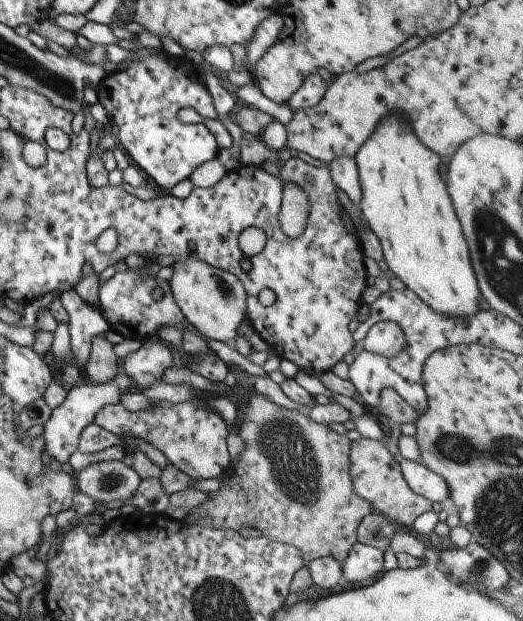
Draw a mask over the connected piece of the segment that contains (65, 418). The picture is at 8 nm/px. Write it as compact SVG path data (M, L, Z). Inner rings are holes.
M119 370L117 376L104 385L82 384L82 386L72 387L68 392L64 401L56 408L52 409L50 417L43 423L42 436L45 441L44 447L47 449L47 455L56 462L64 464L68 463L68 459L77 452L77 441L80 432L93 423L94 416L107 405L116 405L119 402L118 394L120 392L133 392L137 389L131 384L126 376L123 376Z

